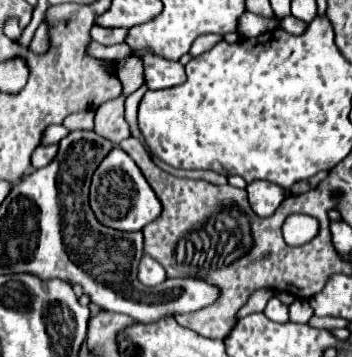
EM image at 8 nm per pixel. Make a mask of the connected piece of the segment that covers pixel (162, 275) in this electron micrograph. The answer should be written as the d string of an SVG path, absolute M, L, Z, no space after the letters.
M144 256L140 260L140 266L138 266L138 280L144 286L158 286L158 284L162 284L166 280L166 272L154 258Z

